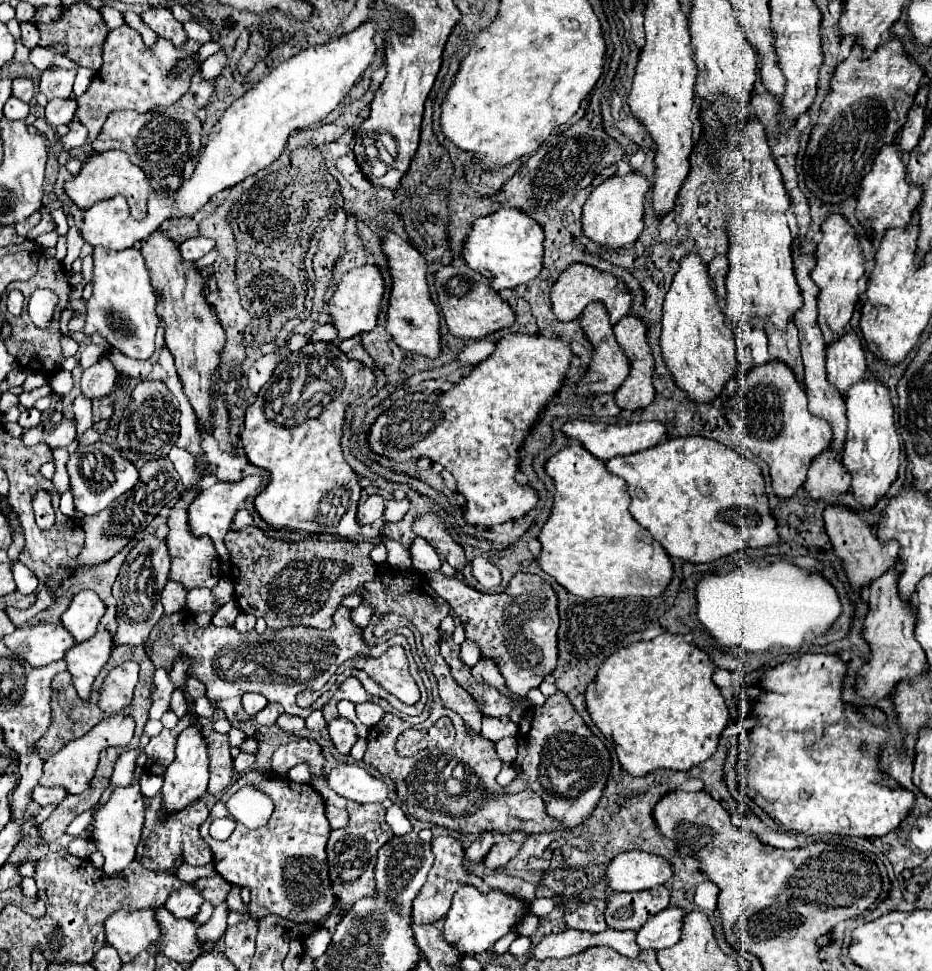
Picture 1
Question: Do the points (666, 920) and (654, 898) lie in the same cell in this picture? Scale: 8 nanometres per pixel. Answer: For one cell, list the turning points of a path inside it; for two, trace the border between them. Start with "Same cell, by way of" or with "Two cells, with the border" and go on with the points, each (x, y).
Two cells, with the border (636, 931), (642, 928), (642, 926), (650, 918), (652, 918), (654, 914), (662, 912), (662, 910), (669, 908), (669, 906)

